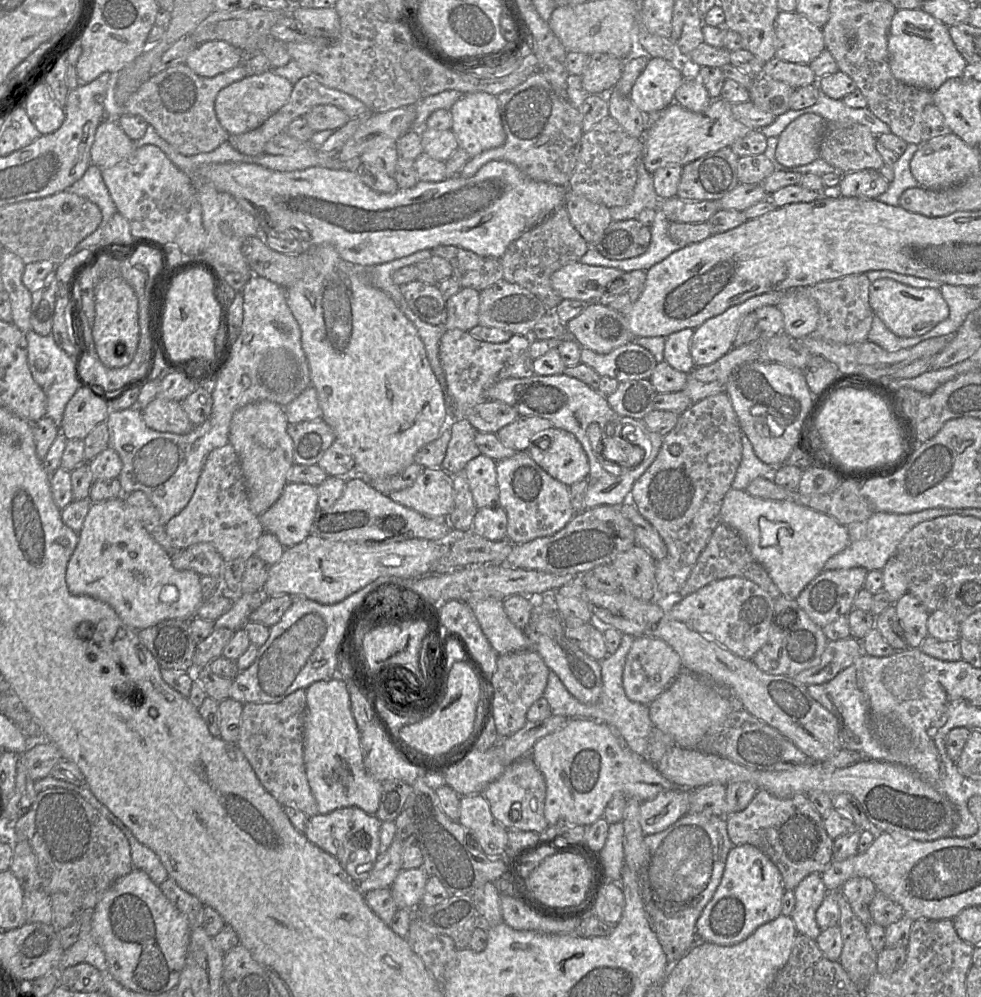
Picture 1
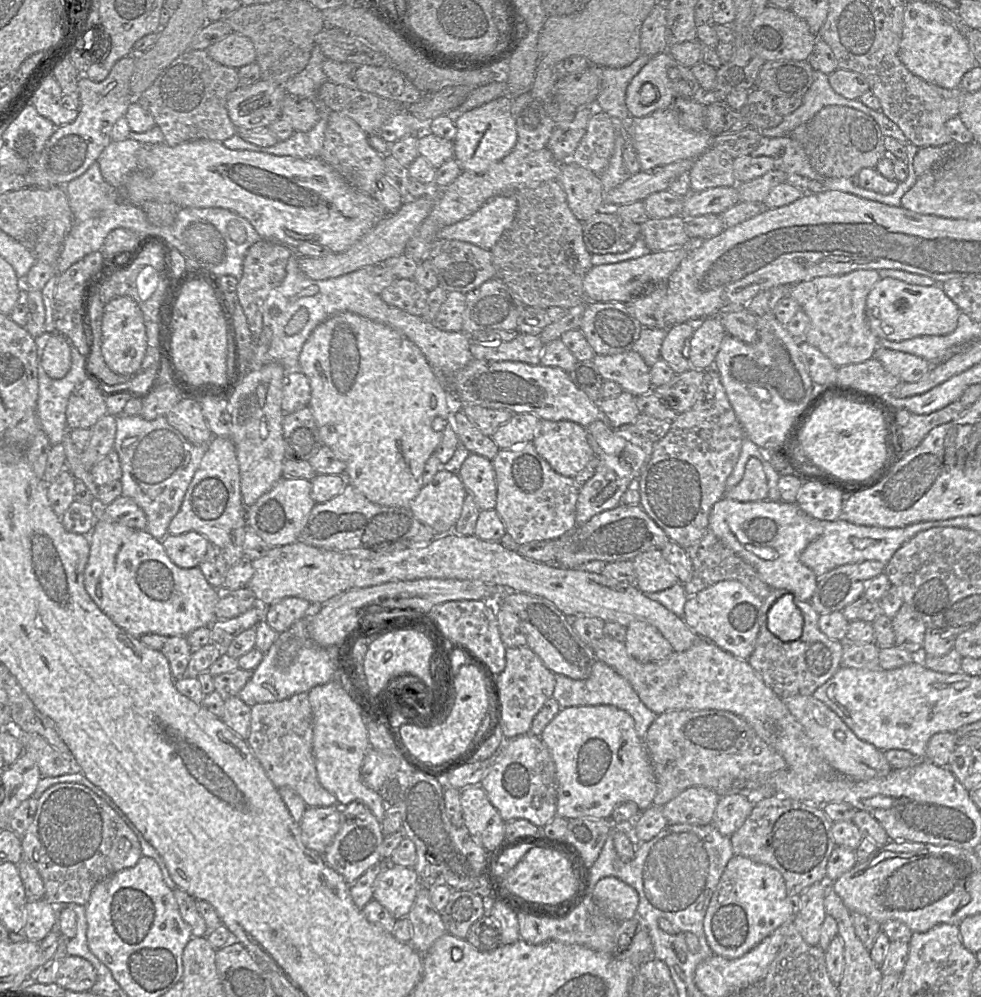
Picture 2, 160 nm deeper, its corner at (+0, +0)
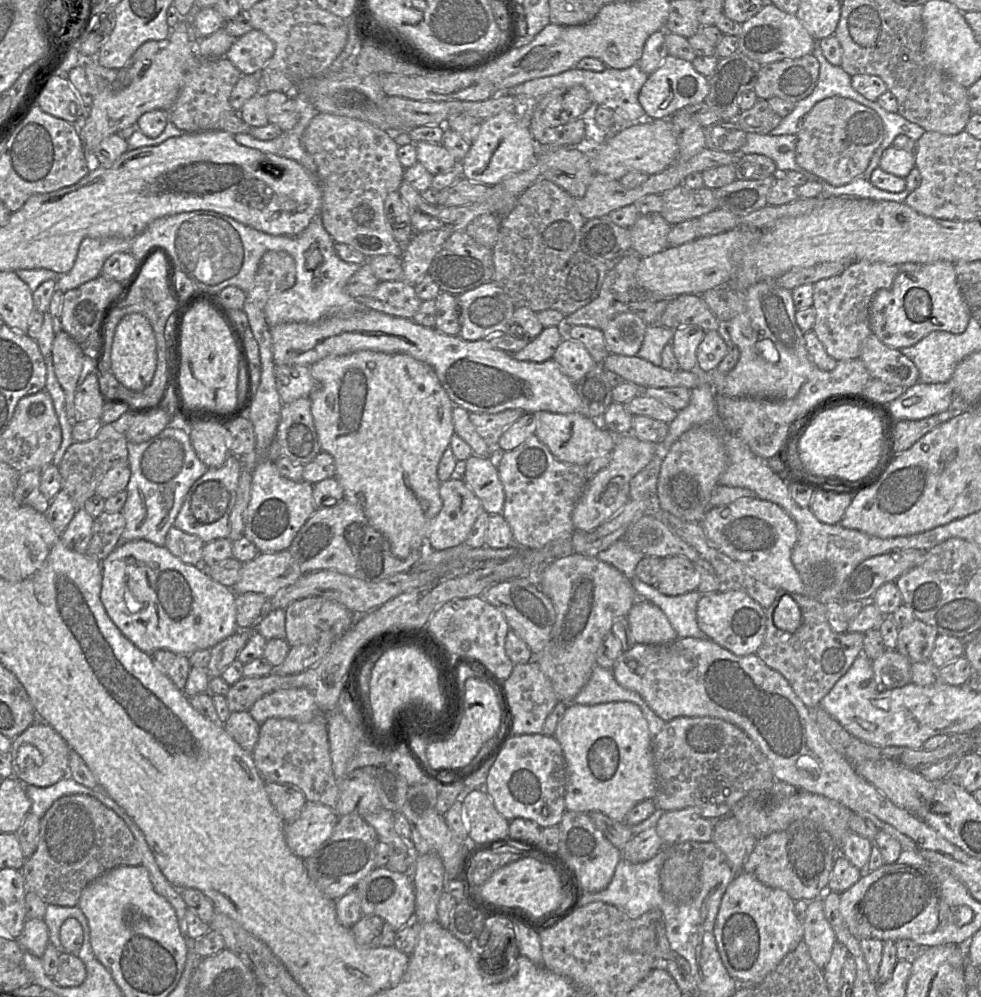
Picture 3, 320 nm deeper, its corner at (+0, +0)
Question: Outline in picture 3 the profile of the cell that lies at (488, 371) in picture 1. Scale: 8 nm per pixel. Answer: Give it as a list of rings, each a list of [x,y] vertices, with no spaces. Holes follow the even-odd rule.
[[[545,327],[522,350],[509,354],[521,361],[544,362],[552,359],[558,345],[565,337],[563,327]]]

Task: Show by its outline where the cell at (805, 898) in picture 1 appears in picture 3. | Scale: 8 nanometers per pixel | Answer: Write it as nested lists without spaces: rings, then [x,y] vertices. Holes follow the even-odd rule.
[[[822,898],[808,902],[802,921],[804,936],[811,958],[821,969],[829,962],[834,944],[838,941],[835,932],[824,914]]]

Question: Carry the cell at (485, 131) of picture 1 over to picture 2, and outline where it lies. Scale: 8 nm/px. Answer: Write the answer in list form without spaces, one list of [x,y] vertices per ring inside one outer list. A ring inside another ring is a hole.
[[[509,95],[455,116],[454,123],[454,158],[462,171],[475,174],[486,172],[489,167],[506,157],[517,142],[516,121],[512,114],[512,98]]]

